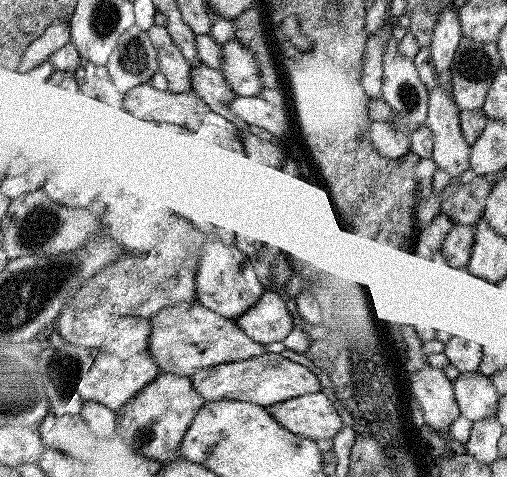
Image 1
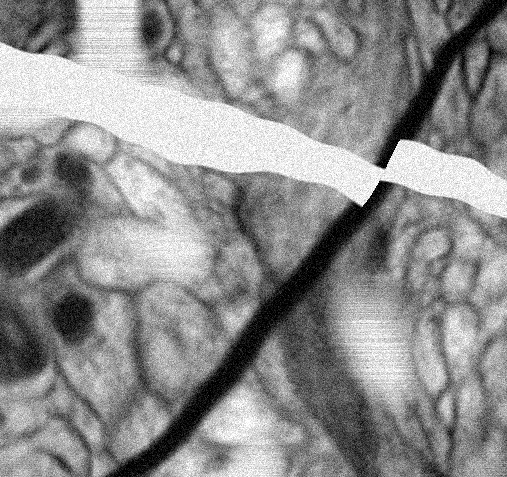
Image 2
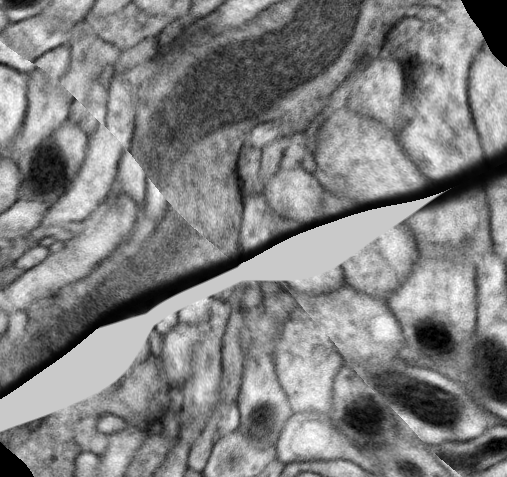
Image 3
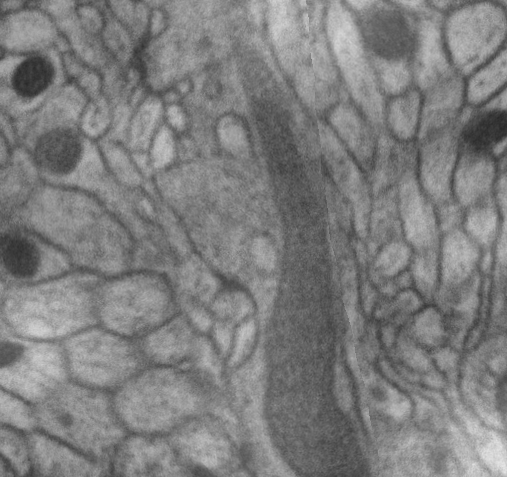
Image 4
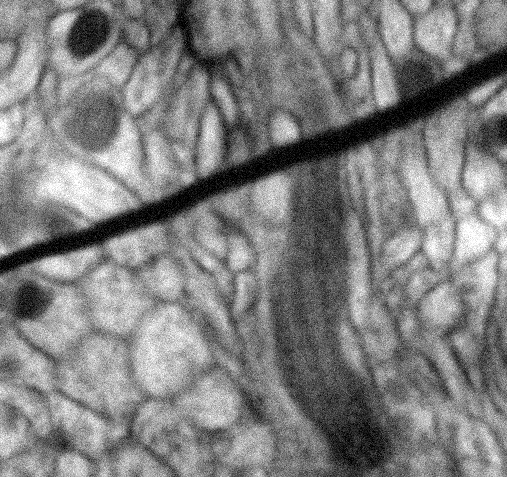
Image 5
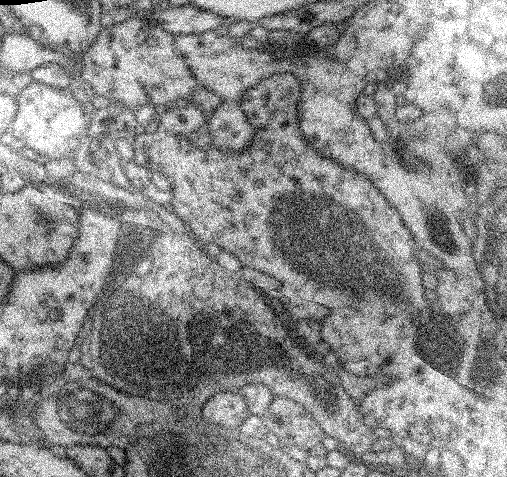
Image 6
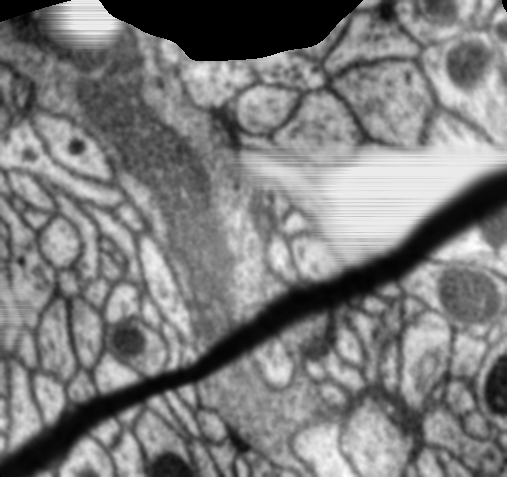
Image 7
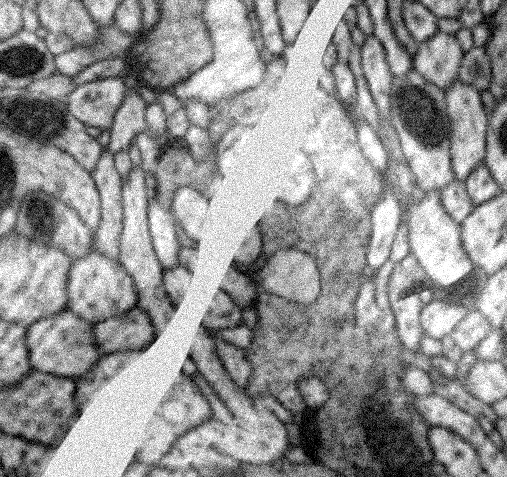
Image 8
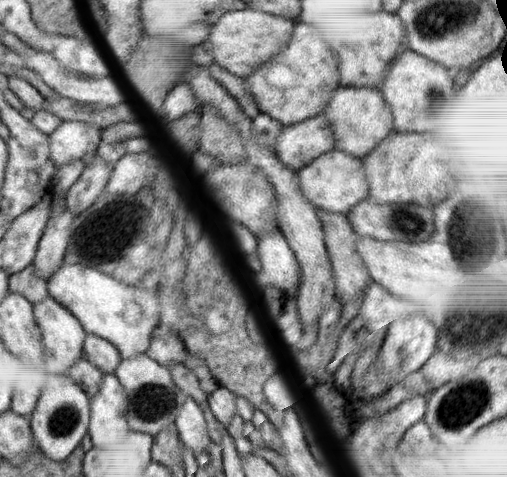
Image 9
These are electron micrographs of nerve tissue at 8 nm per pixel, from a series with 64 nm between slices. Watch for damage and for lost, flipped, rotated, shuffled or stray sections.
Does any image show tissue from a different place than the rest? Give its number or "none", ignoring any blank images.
6

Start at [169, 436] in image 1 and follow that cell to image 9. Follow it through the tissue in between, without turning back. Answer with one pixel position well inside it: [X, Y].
[368, 48]

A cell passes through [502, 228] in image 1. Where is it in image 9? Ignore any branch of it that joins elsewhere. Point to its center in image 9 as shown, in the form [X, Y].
[63, 333]

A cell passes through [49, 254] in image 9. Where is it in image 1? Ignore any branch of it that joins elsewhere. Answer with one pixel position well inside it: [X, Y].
[464, 351]

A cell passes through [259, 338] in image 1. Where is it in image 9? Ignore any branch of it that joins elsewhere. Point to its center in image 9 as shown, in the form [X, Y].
[301, 143]

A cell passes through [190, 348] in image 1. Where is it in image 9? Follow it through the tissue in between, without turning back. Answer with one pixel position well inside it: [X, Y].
[361, 121]

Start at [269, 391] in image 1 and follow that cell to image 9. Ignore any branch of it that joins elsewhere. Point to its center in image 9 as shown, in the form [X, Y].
[301, 83]

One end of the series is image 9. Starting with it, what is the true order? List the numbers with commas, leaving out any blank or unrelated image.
9, 8, 7, 5, 4, 3, 2, 1

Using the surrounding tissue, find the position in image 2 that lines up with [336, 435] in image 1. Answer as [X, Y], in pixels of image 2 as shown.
[284, 437]

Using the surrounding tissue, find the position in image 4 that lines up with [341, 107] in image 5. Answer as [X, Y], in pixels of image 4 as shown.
[294, 98]

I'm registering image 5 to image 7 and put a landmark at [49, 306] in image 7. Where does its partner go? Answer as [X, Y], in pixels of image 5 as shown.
[466, 261]

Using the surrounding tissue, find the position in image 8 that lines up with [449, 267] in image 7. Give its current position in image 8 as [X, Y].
[55, 145]

